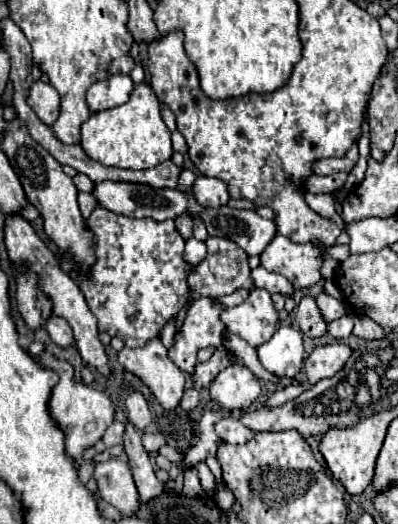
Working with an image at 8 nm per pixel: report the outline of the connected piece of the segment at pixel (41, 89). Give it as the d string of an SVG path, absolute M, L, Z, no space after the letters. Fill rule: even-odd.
M34 80L32 86L28 88L26 102L38 114L38 118L42 122L48 122L48 126L52 126L52 122L56 120L56 114L60 110L60 96L50 84Z

